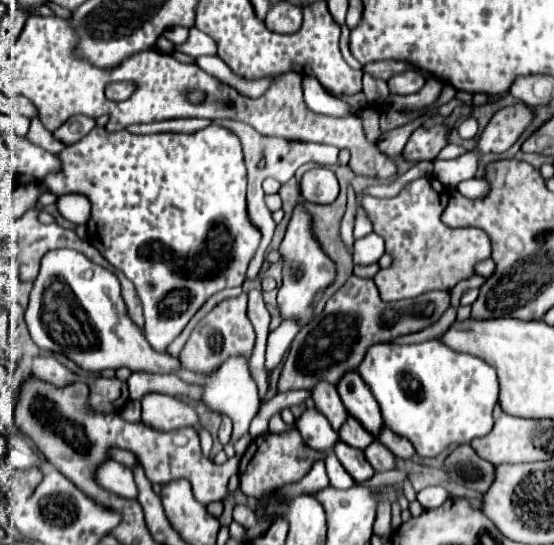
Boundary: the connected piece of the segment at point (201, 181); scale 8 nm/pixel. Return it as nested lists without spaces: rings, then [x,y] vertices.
[[[210,125],[202,131],[196,131],[192,135],[184,133],[160,133],[160,135],[132,135],[128,131],[122,133],[106,133],[104,127],[96,127],[90,131],[84,139],[80,139],[74,145],[68,145],[58,157],[62,157],[62,173],[56,173],[54,177],[46,177],[46,185],[50,185],[50,191],[54,195],[64,195],[64,193],[82,193],[90,199],[92,203],[92,217],[86,223],[88,229],[88,241],[102,253],[102,257],[112,263],[116,269],[120,269],[136,287],[136,293],[142,301],[144,307],[144,337],[152,345],[152,349],[166,351],[166,347],[182,333],[186,323],[194,317],[194,313],[204,305],[208,297],[214,293],[228,289],[228,287],[238,287],[246,279],[248,263],[256,255],[256,249],[260,245],[262,233],[260,229],[250,221],[248,209],[246,209],[246,165],[244,165],[244,153],[242,153],[242,143],[236,133],[232,133],[226,127],[220,125]]]

